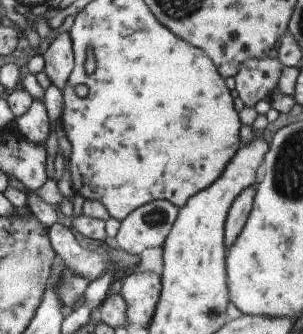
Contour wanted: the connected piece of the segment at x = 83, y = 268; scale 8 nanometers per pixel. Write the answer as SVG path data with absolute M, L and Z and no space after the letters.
M57 222L46 228L50 246L73 275L79 275L87 282L101 277L113 269L125 269L139 263L139 256L129 255L119 248L103 247L85 249L77 244L73 230Z

